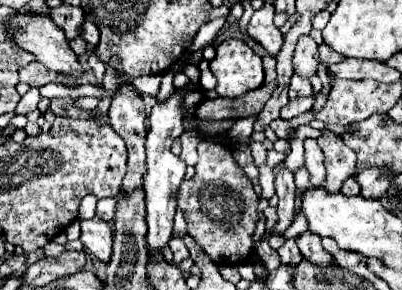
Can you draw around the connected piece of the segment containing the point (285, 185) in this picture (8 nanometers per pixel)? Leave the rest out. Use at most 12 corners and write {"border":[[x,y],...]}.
{"border":[[286,168],[276,176],[278,220],[272,234],[284,234],[294,222],[296,184]]}

